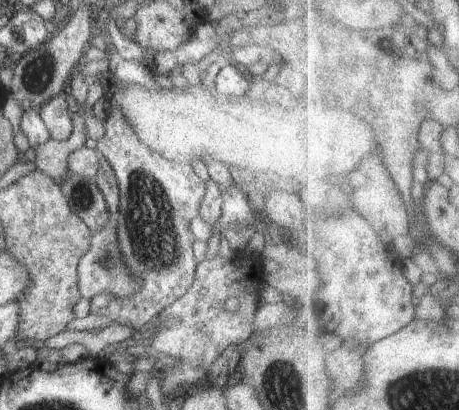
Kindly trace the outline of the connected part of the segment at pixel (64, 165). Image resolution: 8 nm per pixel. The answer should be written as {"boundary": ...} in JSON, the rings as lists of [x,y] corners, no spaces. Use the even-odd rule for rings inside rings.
{"boundary":[[[78,113],[74,115],[74,133],[64,141],[48,140],[43,146],[34,148],[36,150],[36,169],[45,173],[56,183],[62,183],[70,176],[68,167],[68,158],[74,150],[84,146],[84,142],[88,139],[85,117]]]}

